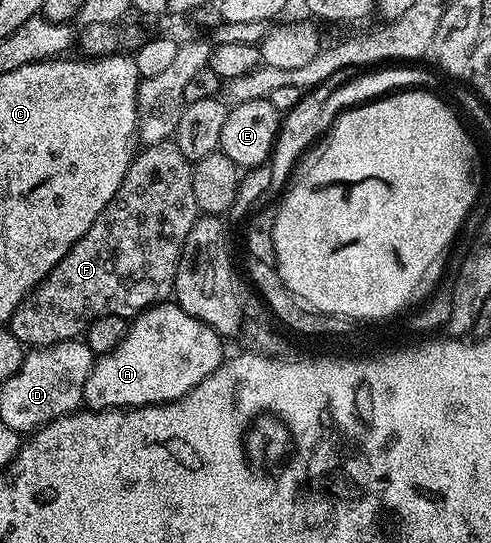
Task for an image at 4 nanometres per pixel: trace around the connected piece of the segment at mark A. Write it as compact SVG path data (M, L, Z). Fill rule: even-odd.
M177 303L151 305L129 322L126 337L112 352L95 360L82 400L94 411L175 401L220 368L222 345L223 338L212 327L185 313Z

